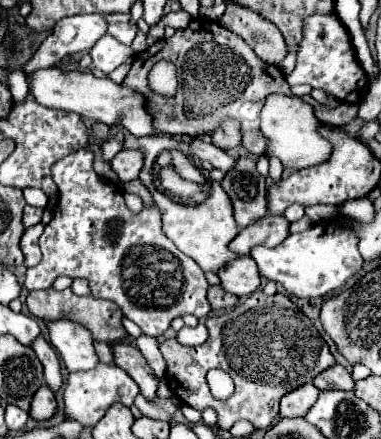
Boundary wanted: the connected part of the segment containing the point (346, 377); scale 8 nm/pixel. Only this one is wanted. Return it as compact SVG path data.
M335 364L331 368L327 368L325 372L321 372L313 384L319 388L319 390L353 390L353 378L351 374L341 366L341 364Z

